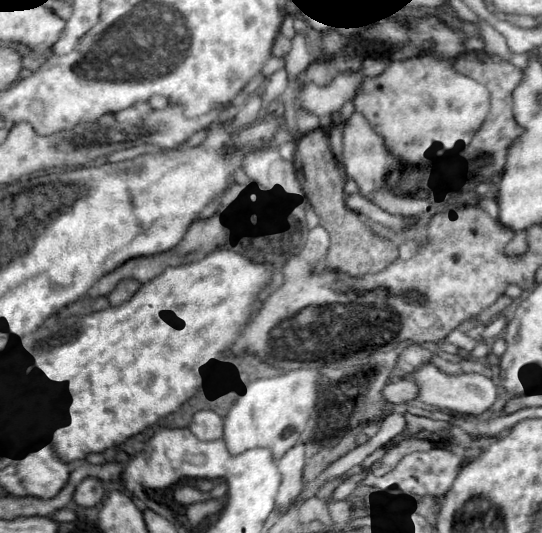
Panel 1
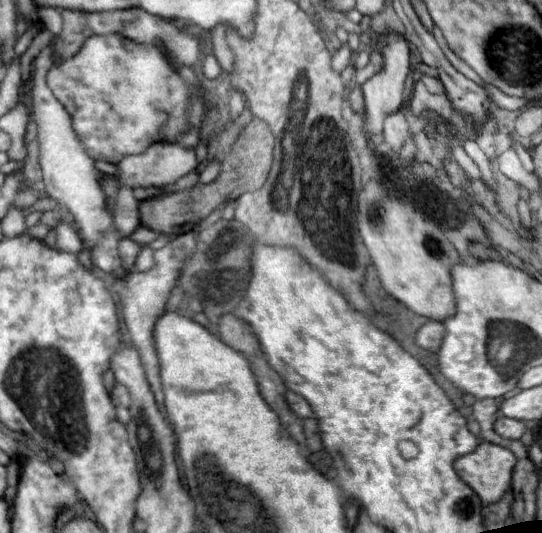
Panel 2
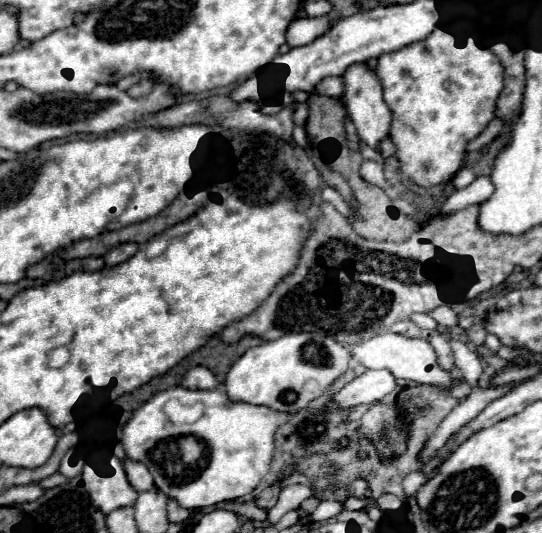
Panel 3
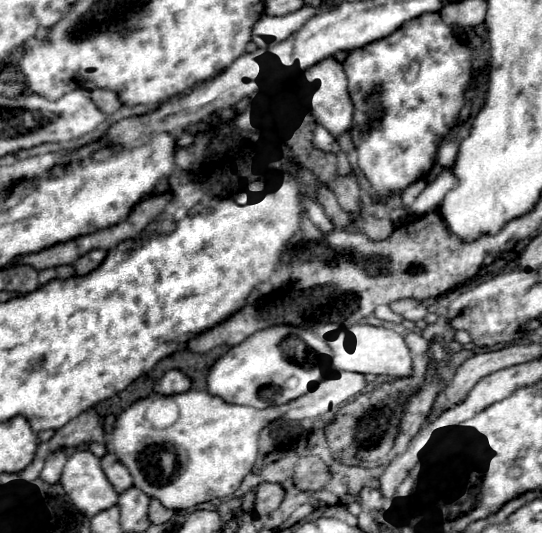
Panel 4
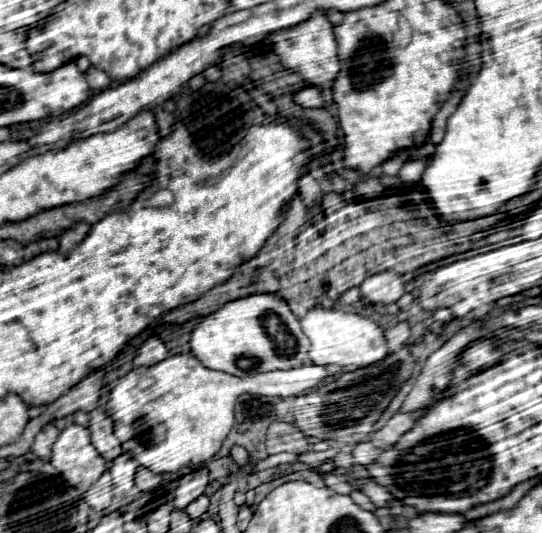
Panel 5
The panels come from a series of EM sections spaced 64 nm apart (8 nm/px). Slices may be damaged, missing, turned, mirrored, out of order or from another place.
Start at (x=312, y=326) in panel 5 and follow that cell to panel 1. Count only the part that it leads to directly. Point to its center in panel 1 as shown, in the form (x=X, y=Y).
(x=469, y=394)

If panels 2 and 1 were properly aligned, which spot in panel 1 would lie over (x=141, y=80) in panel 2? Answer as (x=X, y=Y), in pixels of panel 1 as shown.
(x=440, y=131)

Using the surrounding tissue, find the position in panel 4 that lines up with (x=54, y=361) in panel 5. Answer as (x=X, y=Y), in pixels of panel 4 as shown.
(x=65, y=383)

